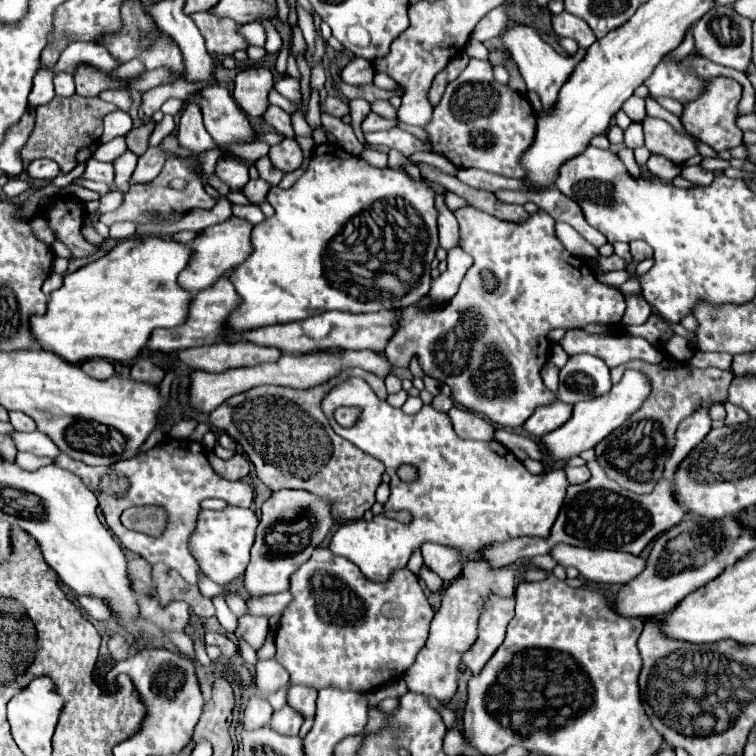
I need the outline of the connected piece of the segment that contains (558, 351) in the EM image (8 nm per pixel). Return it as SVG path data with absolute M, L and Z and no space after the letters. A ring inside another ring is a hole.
M554 344L552 346L552 356L550 356L550 362L556 364L558 368L562 368L566 362L568 362L568 354L564 352L564 348L560 344Z

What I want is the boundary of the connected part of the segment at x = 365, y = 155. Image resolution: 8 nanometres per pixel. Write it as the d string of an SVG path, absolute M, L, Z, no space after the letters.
M365 148L360 157L378 168L385 168L388 165L388 154L385 152Z

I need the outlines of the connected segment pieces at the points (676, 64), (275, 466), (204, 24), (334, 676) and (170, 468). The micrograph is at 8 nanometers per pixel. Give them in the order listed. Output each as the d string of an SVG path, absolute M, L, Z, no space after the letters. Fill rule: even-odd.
M692 52L692 54L688 54L688 56L682 58L682 60L662 60L662 62L654 68L652 76L644 82L644 86L650 90L650 96L666 96L666 98L678 100L680 104L688 104L688 102L696 100L696 98L704 92L706 84L708 84L712 78L716 78L716 76L734 78L734 80L738 80L738 82L742 84L742 98L740 98L740 102L738 102L738 114L752 114L752 112L754 112L754 88L752 88L750 80L746 78L746 74L744 74L744 72L736 72L736 70L732 70L732 68L718 66L718 64L710 62L708 58L700 56L698 52Z
M344 368L340 376L334 376L328 382L308 390L296 390L286 386L250 388L248 392L236 394L224 404L220 404L216 410L212 410L208 420L214 428L224 430L242 446L242 450L256 466L258 478L270 490L306 490L330 504L334 522L344 524L360 520L364 512L370 510L376 502L374 492L382 482L384 464L356 448L352 442L340 438L330 428L320 408L320 400L324 398L324 394L332 386L352 376L364 378L380 400L388 398L382 378L376 378L372 372L366 372L362 368Z
M196 12L190 14L190 18L204 36L210 54L232 54L234 50L244 50L248 46L238 34L238 24L232 20L220 20L210 12Z
M318 546L292 574L292 604L276 630L276 660L290 672L290 684L370 692L398 680L428 638L434 612L418 578L400 568L386 582L368 580L348 558Z
M168 438L144 454L138 454L128 460L120 460L110 466L88 466L66 454L60 454L54 460L54 464L80 476L82 482L96 494L106 524L118 536L122 546L136 552L150 564L158 564L158 562L170 564L170 568L174 568L188 584L198 584L204 574L200 570L198 560L190 552L190 536L196 530L196 520L202 510L200 502L206 498L222 498L232 506L248 508L254 500L254 490L248 482L230 482L218 476L212 470L210 462L206 460L204 446L192 440ZM148 504L160 504L168 510L168 526L160 538L152 538L142 532L128 530L120 524L120 514L126 508L148 506Z

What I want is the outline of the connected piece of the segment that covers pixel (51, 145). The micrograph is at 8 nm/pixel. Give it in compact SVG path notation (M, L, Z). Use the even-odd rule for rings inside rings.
M76 94L70 98L56 96L48 104L36 106L36 126L20 152L22 160L32 162L36 158L50 158L58 162L62 172L70 172L76 166L76 152L84 146L98 142L98 138L102 136L102 118L114 110L114 104L104 102L98 96L82 98Z

